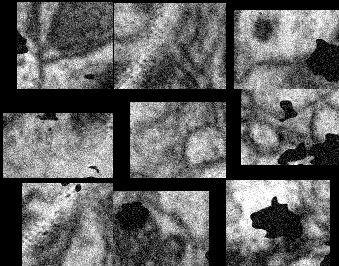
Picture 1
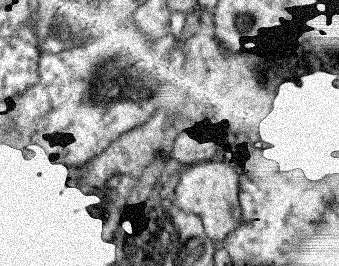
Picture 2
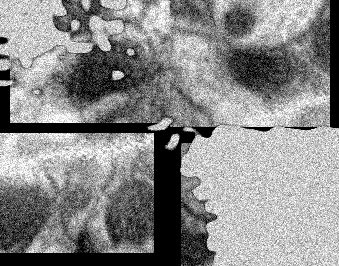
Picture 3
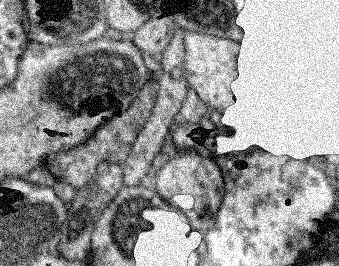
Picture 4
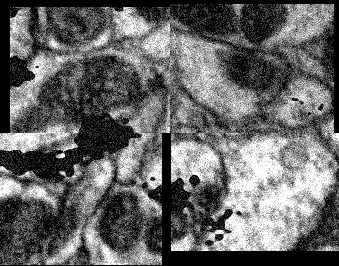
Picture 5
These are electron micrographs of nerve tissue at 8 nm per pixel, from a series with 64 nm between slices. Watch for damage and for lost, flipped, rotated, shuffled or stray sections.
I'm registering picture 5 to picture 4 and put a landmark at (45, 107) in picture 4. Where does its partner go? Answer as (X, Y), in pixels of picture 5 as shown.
(54, 113)

